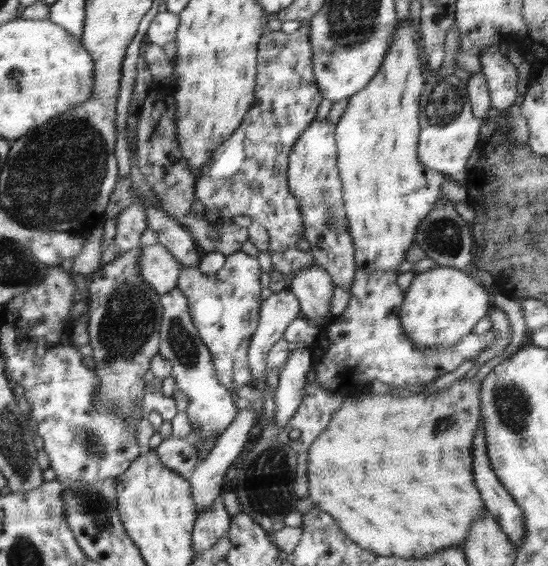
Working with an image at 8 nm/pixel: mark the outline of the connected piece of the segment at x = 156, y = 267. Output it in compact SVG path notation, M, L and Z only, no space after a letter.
M159 243L142 248L140 274L162 296L176 287L182 264Z

